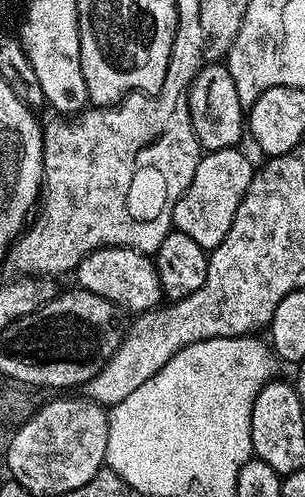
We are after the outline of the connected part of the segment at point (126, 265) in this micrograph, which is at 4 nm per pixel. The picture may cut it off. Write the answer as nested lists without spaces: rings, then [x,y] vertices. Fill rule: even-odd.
[[[96,248],[91,254],[87,254],[77,264],[75,269],[75,282],[77,288],[86,288],[91,294],[99,294],[107,298],[112,304],[116,304],[118,309],[126,313],[140,314],[151,312],[162,303],[163,293],[161,284],[158,282],[157,265],[144,252],[136,252],[134,248]]]

